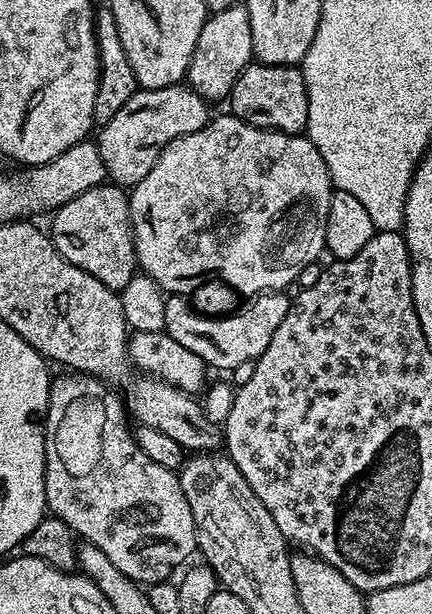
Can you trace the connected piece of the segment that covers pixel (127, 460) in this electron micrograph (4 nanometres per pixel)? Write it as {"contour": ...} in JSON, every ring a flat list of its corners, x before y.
{"contour":[[84,374,65,375,69,376,61,376,58,380,56,377,50,383,49,409,45,415,45,502,48,511,52,515,58,516,63,522,67,522,67,526,71,526,71,530,82,541,99,546,99,550,102,550,103,554,106,554,107,558,133,581,145,586,151,583,162,583,170,577,168,575,175,567,179,565,182,567,187,562,185,560,193,552,195,554,198,551,197,527,193,521,191,506,187,506,187,498,181,489,178,473,151,462,151,458,147,458,147,454,137,445,134,429,132,427,129,429,131,417,125,407,125,401,114,389,93,376]]}

